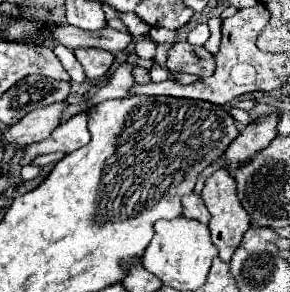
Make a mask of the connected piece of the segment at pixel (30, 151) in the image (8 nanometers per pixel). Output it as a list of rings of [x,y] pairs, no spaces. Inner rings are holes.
[[[90,106],[86,112],[80,112],[76,116],[72,116],[70,120],[66,120],[64,124],[60,124],[50,138],[46,138],[44,142],[38,142],[34,146],[26,148],[24,158],[20,160],[20,164],[30,164],[38,154],[50,154],[50,152],[62,152],[62,154],[70,154],[78,148],[82,148],[84,144],[90,142],[90,132],[88,132],[88,114],[92,114],[96,106]]]

